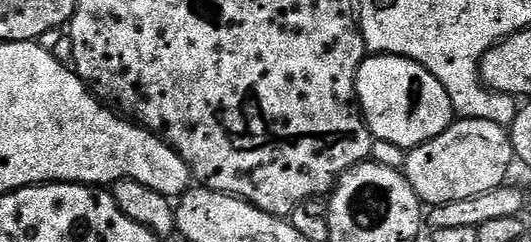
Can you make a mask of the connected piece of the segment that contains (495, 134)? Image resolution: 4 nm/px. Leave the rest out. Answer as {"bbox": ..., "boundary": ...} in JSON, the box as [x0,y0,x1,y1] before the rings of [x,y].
{"bbox":[405,118,515,207],"boundary":[[[459,118],[452,122],[449,128],[445,128],[441,136],[406,151],[405,173],[413,192],[417,192],[419,201],[432,207],[453,204],[453,200],[469,200],[473,196],[493,192],[508,181],[507,173],[511,170],[511,162],[515,161],[515,149],[508,127],[493,124],[493,120]]]}

